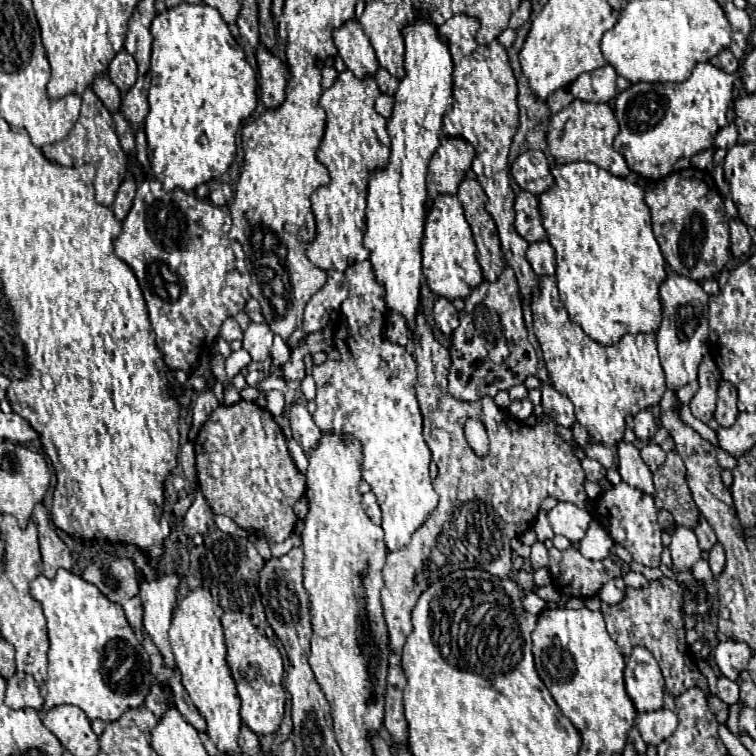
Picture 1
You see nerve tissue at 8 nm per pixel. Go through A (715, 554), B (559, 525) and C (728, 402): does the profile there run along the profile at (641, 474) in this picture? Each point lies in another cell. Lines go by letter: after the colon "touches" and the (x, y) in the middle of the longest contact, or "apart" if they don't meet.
A: apart
B: apart
C: apart

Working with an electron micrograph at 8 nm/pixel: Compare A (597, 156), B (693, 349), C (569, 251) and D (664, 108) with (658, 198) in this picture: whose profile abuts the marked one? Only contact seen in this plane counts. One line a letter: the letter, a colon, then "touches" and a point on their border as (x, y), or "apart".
A: apart
B: touches (685, 276)
C: touches (653, 231)
D: touches (664, 177)

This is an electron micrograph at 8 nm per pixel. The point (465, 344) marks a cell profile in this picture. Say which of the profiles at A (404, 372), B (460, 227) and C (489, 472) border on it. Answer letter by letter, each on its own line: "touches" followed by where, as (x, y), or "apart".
A: apart
B: touches (473, 289)
C: touches (447, 384)

